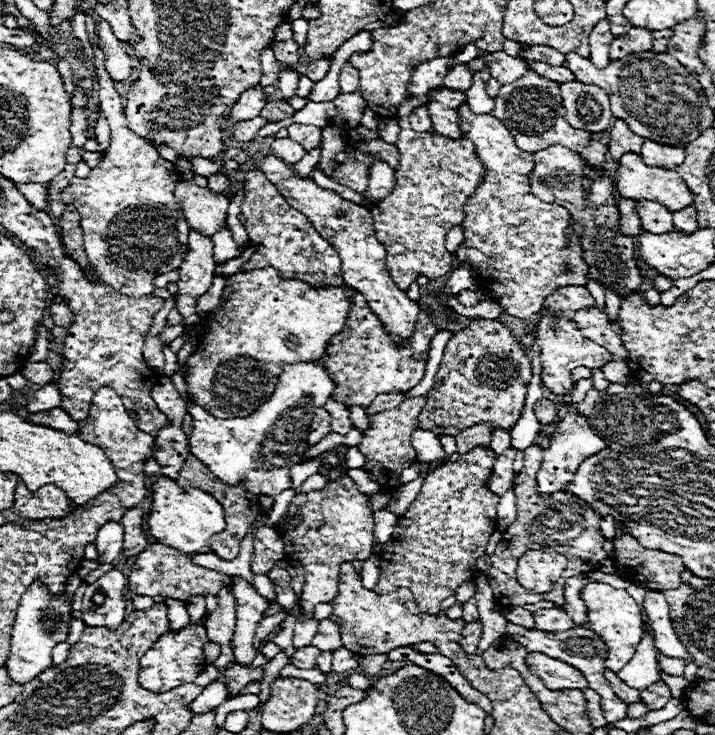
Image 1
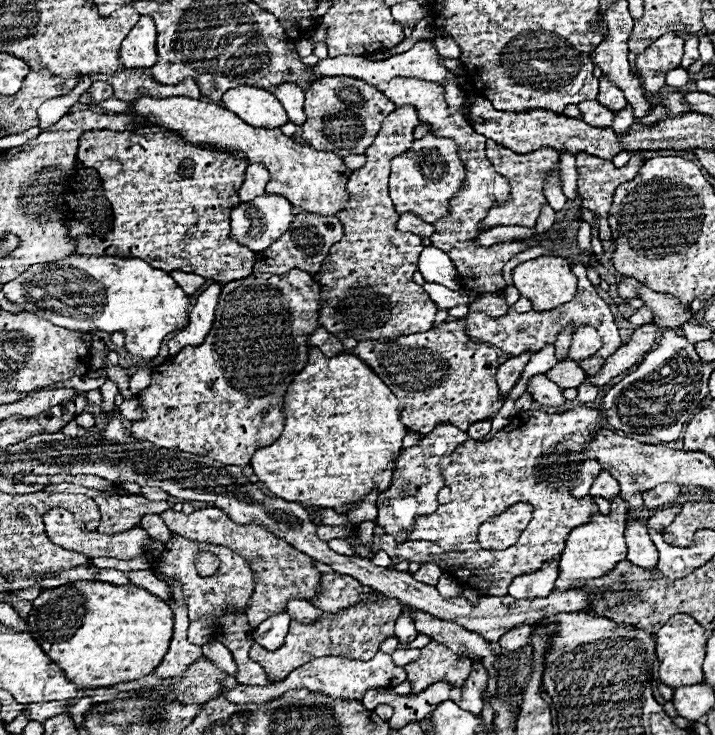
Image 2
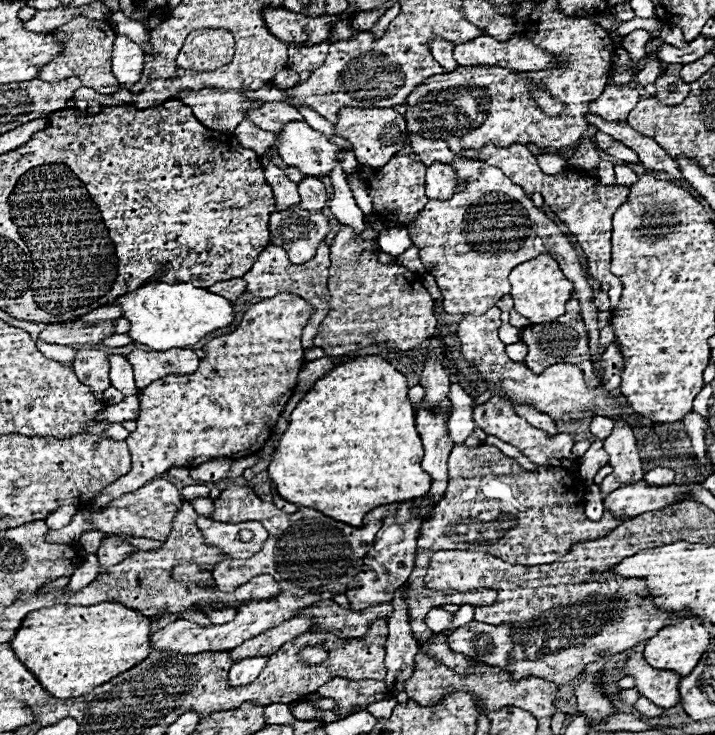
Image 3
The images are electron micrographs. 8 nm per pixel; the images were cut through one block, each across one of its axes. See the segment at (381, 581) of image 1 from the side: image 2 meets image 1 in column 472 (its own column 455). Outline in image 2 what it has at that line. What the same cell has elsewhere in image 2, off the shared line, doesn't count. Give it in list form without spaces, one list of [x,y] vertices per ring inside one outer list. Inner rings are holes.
[[[576,406],[572,410],[566,410],[562,414],[546,414],[542,410],[526,410],[518,412],[512,422],[502,428],[494,438],[490,440],[472,440],[468,438],[460,448],[456,448],[450,456],[444,456],[440,468],[444,474],[444,482],[450,488],[450,502],[440,504],[438,510],[430,516],[422,516],[416,520],[416,528],[412,530],[410,540],[430,540],[446,550],[446,560],[440,562],[440,566],[448,566],[450,574],[460,584],[466,584],[470,588],[478,588],[486,596],[506,596],[508,584],[512,578],[528,572],[536,572],[544,562],[558,558],[564,550],[568,534],[590,520],[590,516],[598,510],[598,506],[592,502],[592,498],[570,498],[570,486],[576,478],[574,466],[582,460],[576,460],[580,456],[582,442],[588,442],[596,428],[602,426],[604,414],[602,410],[592,410],[586,406]],[[514,502],[530,502],[534,506],[534,516],[518,538],[518,544],[510,546],[508,550],[482,550],[482,546],[476,540],[476,532],[482,522],[501,514]]]

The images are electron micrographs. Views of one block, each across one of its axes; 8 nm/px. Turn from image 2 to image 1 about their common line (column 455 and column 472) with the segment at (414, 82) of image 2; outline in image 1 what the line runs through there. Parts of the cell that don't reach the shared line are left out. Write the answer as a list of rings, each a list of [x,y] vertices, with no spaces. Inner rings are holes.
[[[464,102],[460,116],[460,130],[464,138],[470,138],[476,144],[476,154],[486,166],[484,182],[478,186],[476,194],[468,198],[466,202],[466,218],[464,218],[464,242],[456,248],[456,258],[460,262],[470,262],[478,272],[479,283],[484,290],[492,292],[496,302],[504,308],[506,314],[516,318],[528,318],[532,314],[538,314],[546,296],[556,292],[562,286],[584,286],[586,282],[586,264],[580,256],[580,246],[574,244],[572,248],[566,248],[564,230],[568,226],[568,220],[572,218],[566,208],[554,206],[548,202],[538,200],[530,194],[528,186],[528,174],[534,168],[534,156],[532,152],[524,152],[516,146],[510,130],[492,114],[472,114],[468,104]],[[572,262],[574,270],[570,274],[564,272],[564,264]]]

